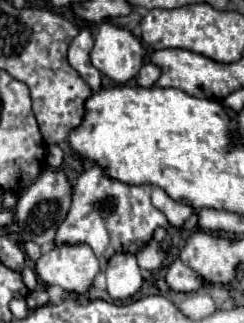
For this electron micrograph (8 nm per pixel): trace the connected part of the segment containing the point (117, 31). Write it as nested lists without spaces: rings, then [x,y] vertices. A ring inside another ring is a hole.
[[[102,22],[90,52],[90,60],[104,76],[116,84],[124,84],[142,68],[144,48],[130,30]]]

